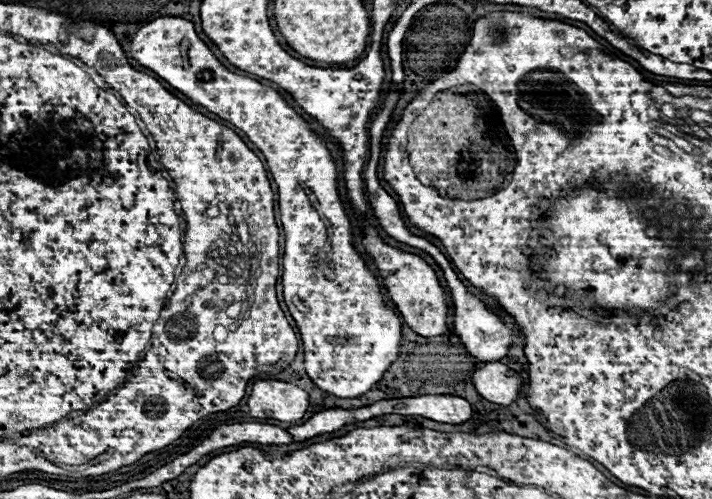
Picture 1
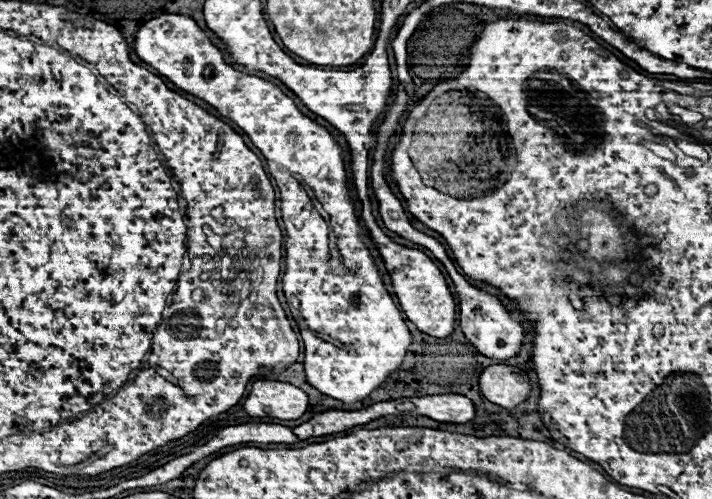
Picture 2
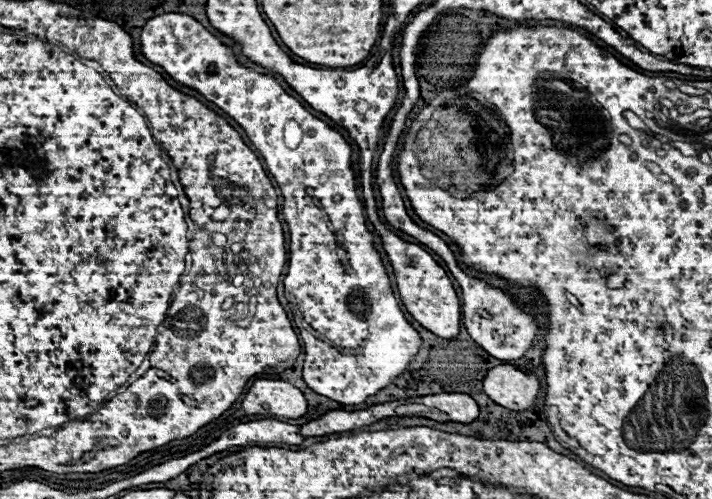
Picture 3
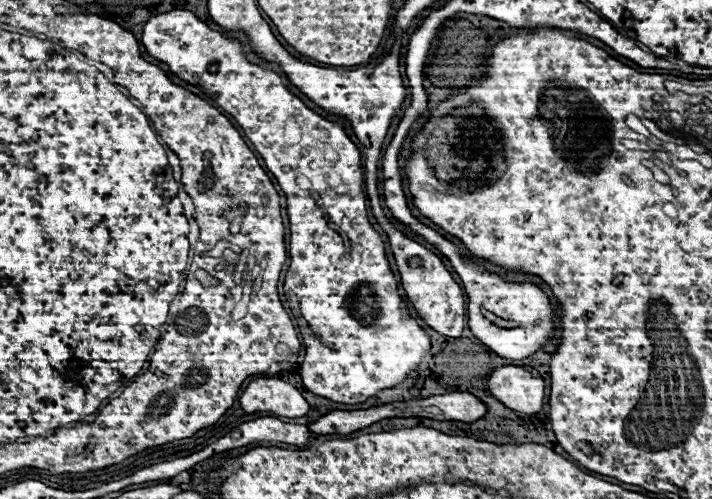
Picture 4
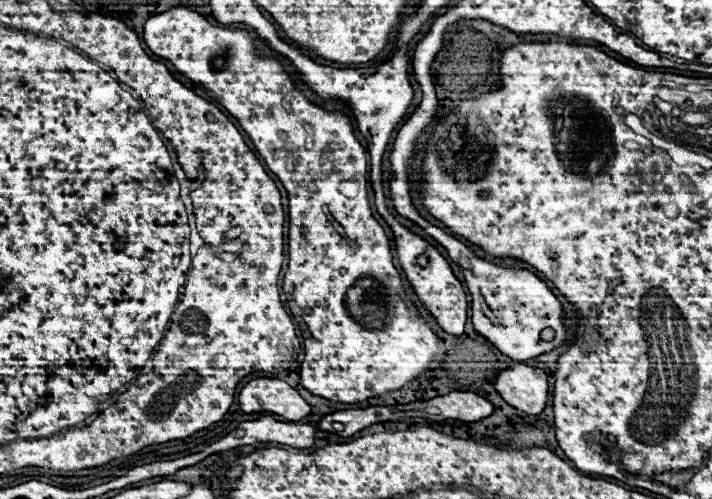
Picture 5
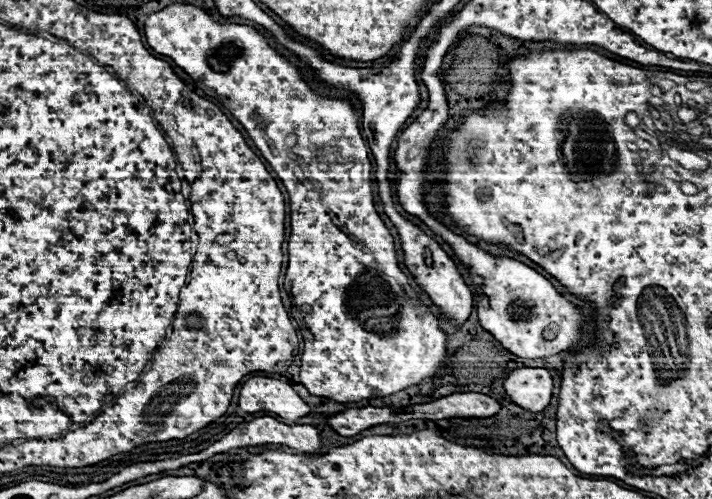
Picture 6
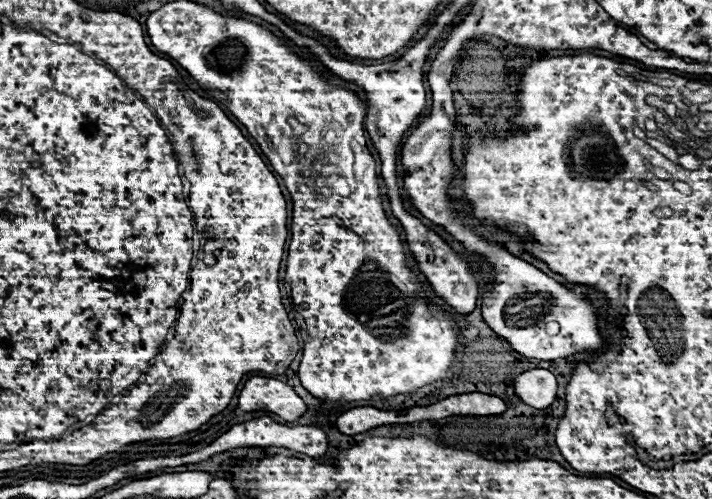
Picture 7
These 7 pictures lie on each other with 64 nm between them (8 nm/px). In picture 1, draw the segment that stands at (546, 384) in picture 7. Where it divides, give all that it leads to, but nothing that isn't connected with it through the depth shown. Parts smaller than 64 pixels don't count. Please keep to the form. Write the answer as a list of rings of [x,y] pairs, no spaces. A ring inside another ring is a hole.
[[[488,362],[486,366],[478,368],[472,382],[482,398],[502,406],[510,406],[524,390],[522,378],[502,362]]]

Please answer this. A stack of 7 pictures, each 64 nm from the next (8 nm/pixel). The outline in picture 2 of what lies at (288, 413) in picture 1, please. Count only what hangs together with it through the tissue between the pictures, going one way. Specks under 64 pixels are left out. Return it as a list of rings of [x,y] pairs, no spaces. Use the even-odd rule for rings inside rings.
[[[258,380],[252,384],[252,390],[244,402],[244,410],[250,416],[270,416],[280,420],[298,420],[308,408],[308,396],[288,384]]]

